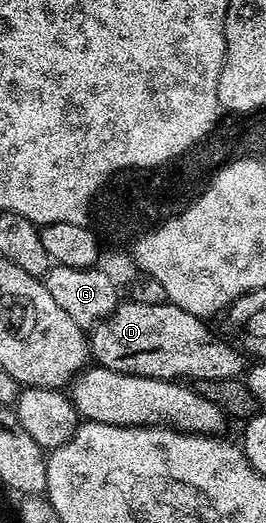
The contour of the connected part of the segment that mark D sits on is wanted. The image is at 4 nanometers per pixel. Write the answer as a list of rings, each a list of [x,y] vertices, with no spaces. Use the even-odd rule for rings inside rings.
[[[167,300],[164,304],[123,301],[106,319],[89,331],[93,361],[112,372],[163,378],[166,382],[241,379],[248,369],[247,355],[233,342],[217,338],[201,318]]]

